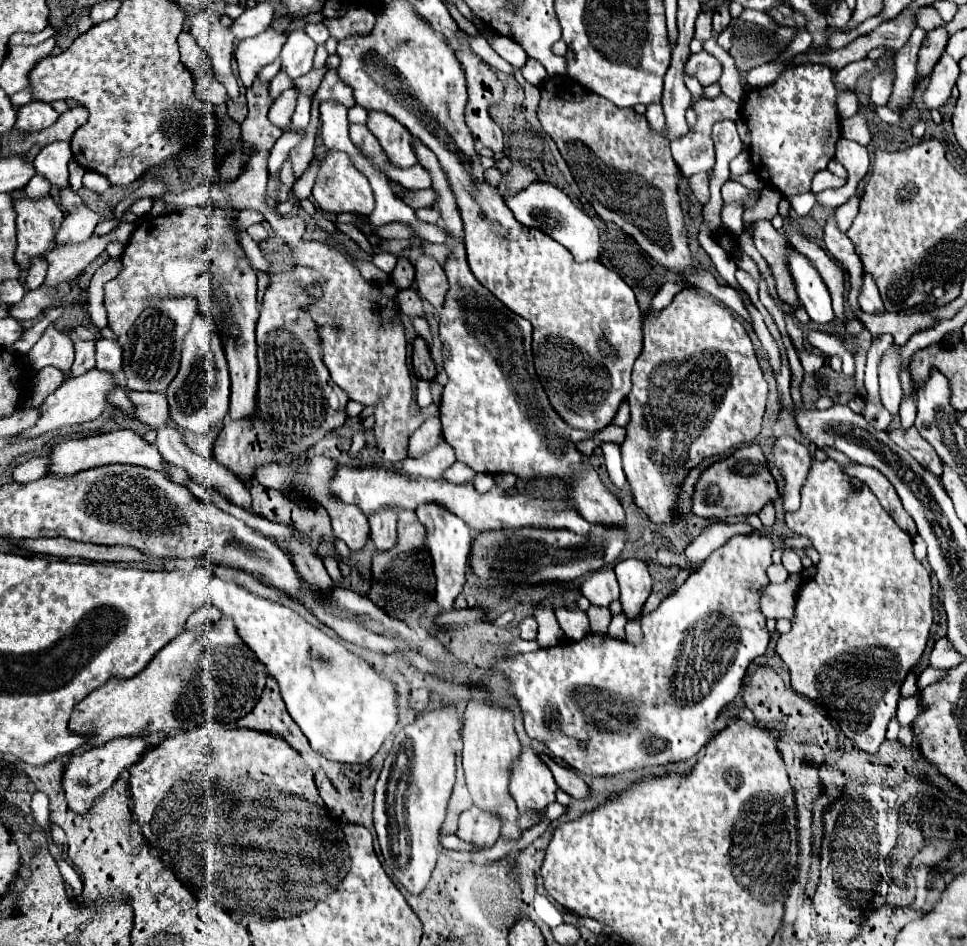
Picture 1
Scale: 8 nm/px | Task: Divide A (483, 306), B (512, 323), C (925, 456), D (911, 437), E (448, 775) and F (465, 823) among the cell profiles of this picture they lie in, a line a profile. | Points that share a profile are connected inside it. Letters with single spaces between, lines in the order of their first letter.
A B
C D
E
F

